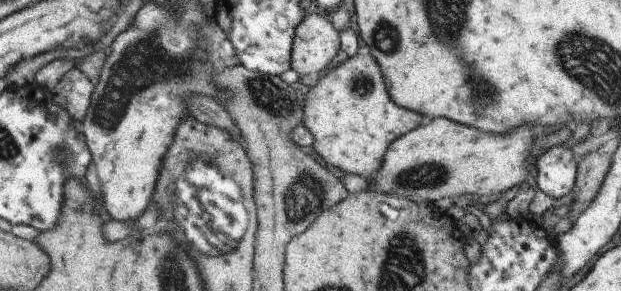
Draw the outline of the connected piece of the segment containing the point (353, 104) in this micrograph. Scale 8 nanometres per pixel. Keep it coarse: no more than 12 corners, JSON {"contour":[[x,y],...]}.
{"contour":[[371,55],[313,80],[301,124],[345,174],[380,168],[426,121],[387,97]]}

